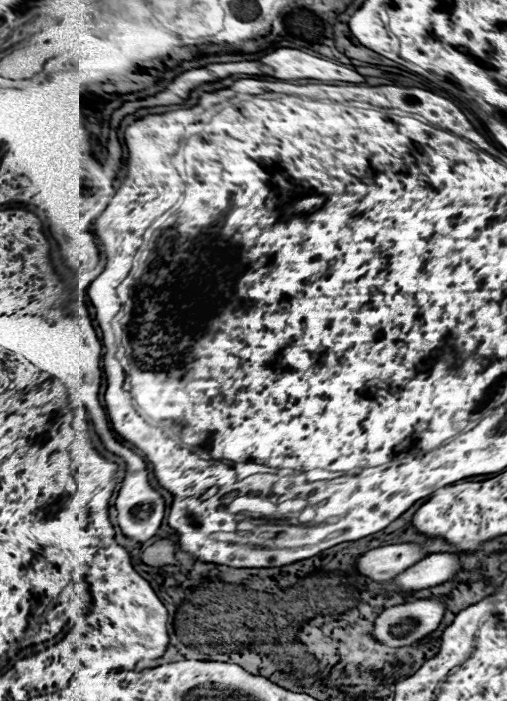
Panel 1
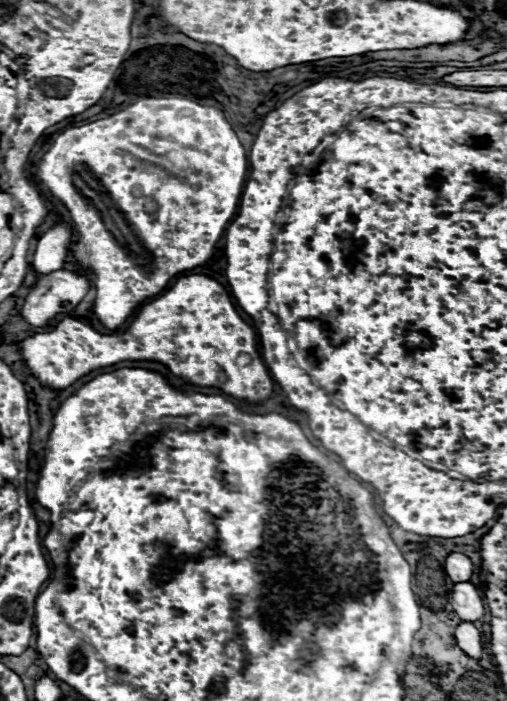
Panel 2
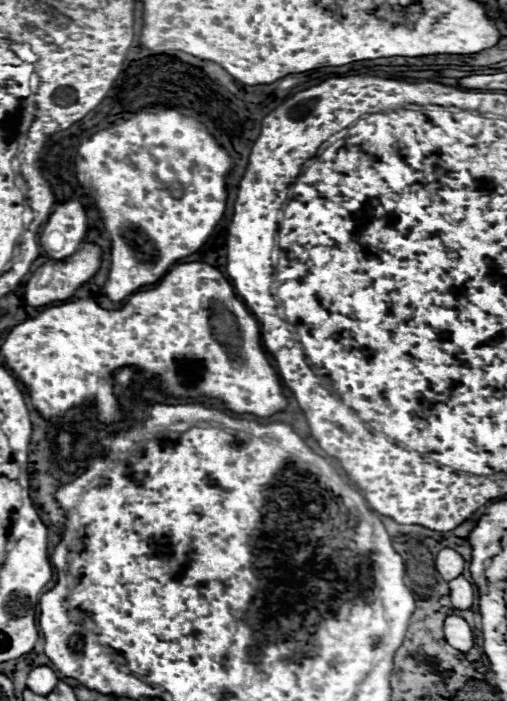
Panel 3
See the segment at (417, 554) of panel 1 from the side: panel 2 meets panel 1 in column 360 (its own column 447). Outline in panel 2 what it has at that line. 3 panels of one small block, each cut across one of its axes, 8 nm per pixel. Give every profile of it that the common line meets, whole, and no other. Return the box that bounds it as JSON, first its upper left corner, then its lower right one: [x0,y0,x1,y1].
[446,552,472,582]

